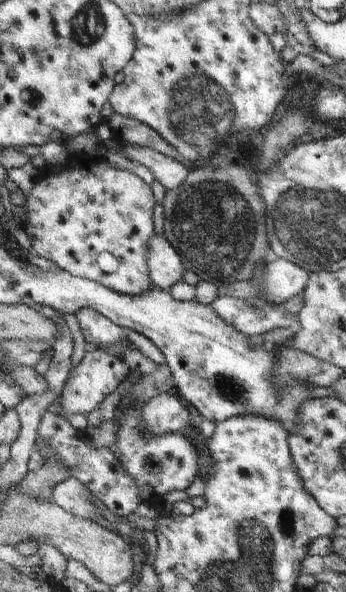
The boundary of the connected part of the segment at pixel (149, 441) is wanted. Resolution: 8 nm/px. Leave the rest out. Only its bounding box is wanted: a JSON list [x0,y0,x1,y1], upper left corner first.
[115,400,199,518]

